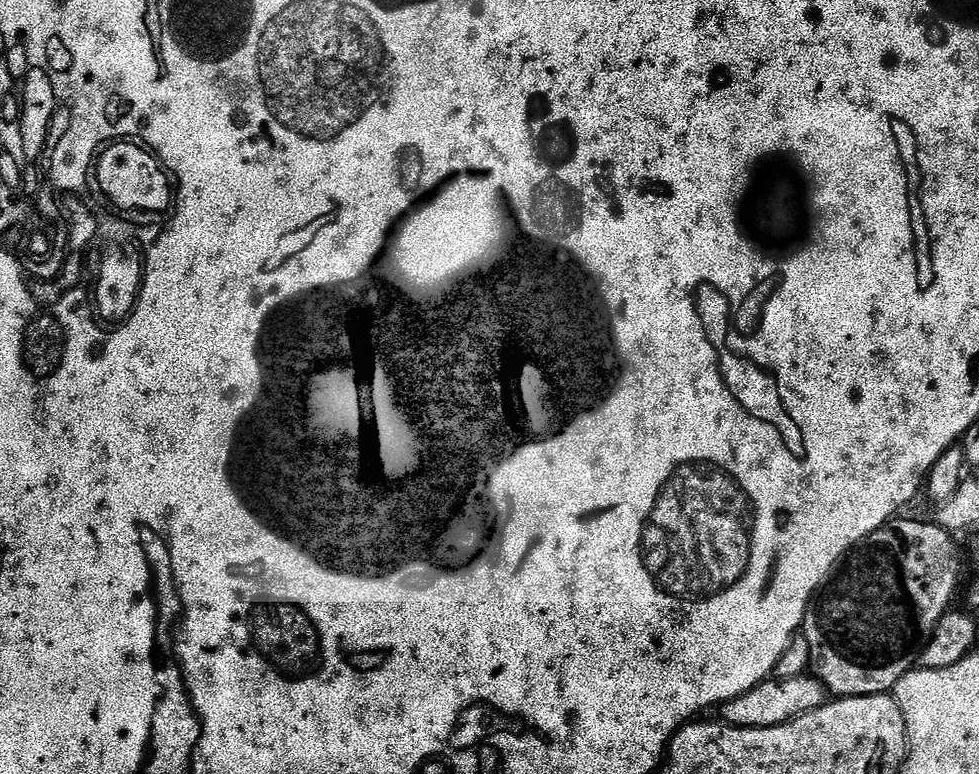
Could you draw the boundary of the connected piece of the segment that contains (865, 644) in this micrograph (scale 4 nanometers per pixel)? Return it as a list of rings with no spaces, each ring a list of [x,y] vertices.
[[[893,518],[889,520],[887,524],[884,524],[878,530],[874,530],[874,534],[870,534],[861,544],[857,544],[846,557],[846,564],[849,564],[849,568],[844,573],[841,571],[813,599],[804,615],[802,634],[806,638],[806,642],[810,642],[811,675],[815,676],[823,684],[825,693],[831,694],[833,697],[883,696],[891,693],[895,689],[896,683],[907,672],[911,672],[913,668],[917,667],[922,650],[930,642],[930,638],[934,634],[938,622],[942,622],[944,615],[953,607],[952,599],[955,598],[956,591],[960,588],[960,548],[956,545],[957,537],[953,533],[947,532],[945,528],[941,528],[935,522],[929,522],[927,524],[924,520],[900,519]]]

